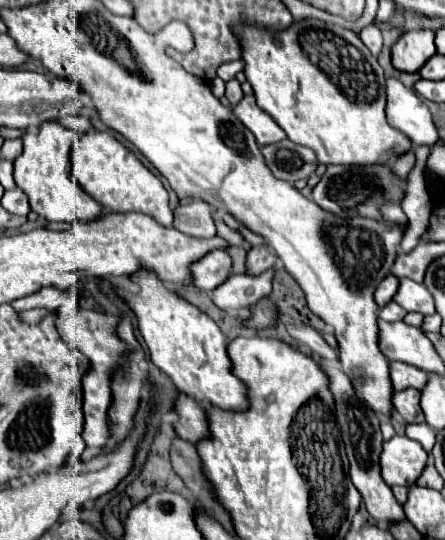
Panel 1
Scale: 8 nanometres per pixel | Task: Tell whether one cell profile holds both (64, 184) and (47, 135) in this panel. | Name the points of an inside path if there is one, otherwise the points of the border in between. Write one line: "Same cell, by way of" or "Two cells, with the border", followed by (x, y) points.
Same cell, by way of (62, 182)

